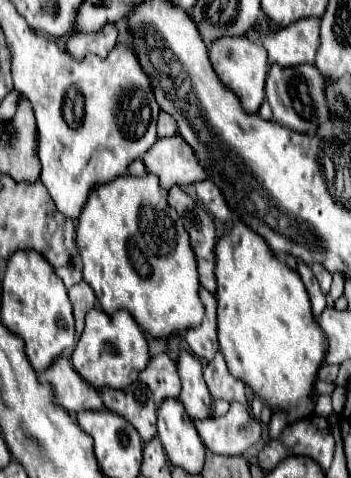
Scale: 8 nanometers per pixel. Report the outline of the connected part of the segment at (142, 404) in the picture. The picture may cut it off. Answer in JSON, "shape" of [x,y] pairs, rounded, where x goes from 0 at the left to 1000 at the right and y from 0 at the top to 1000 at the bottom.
{"shape":[[[387,801],[387,826],[382,810],[359,814],[359,822],[325,814],[285,814],[285,826],[296,851],[348,868],[365,885],[376,885],[410,927],[444,914],[444,847],[410,801],[405,805]]]}

